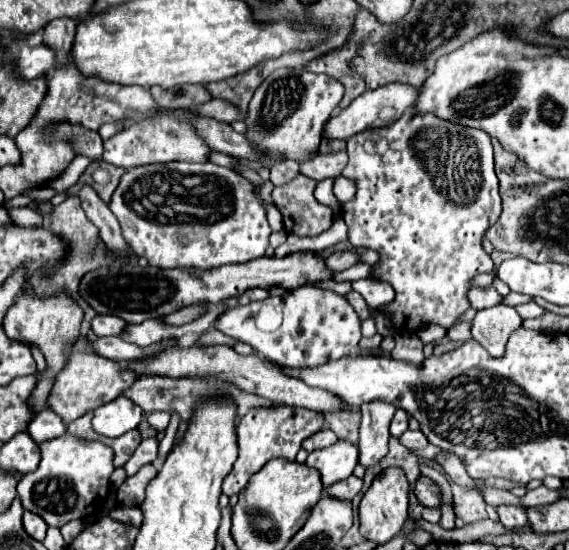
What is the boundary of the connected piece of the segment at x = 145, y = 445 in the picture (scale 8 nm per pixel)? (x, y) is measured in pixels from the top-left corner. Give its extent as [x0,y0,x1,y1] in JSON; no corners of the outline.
[123,438,157,476]

